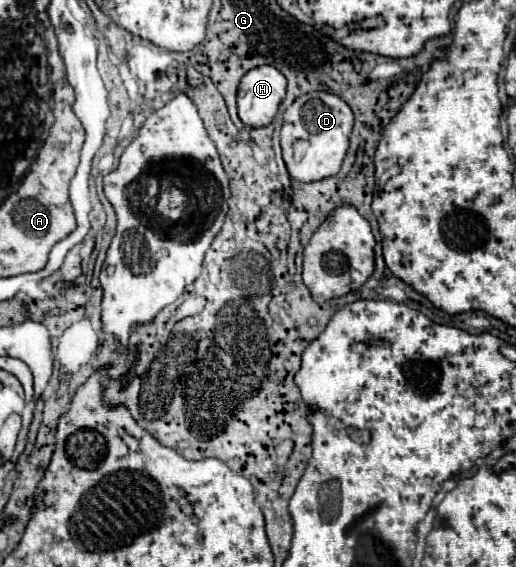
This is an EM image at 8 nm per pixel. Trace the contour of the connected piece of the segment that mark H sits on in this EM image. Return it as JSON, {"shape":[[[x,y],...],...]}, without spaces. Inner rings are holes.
{"shape":[[[274,66],[248,70],[238,88],[238,116],[252,128],[268,126],[286,96],[286,76]]]}

